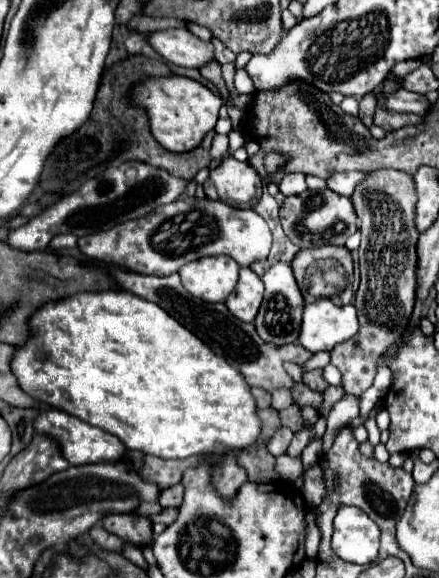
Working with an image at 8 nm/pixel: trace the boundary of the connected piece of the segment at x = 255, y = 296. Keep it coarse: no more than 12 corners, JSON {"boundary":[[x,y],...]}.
{"boundary":[[241,268],[227,298],[231,314],[253,322],[263,298],[261,278]]}

